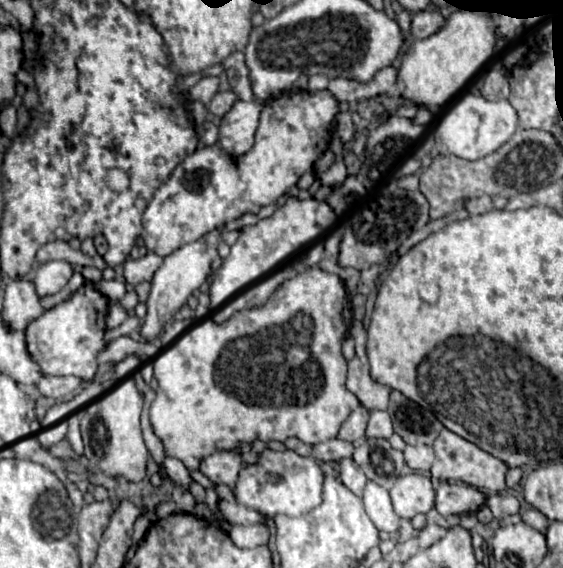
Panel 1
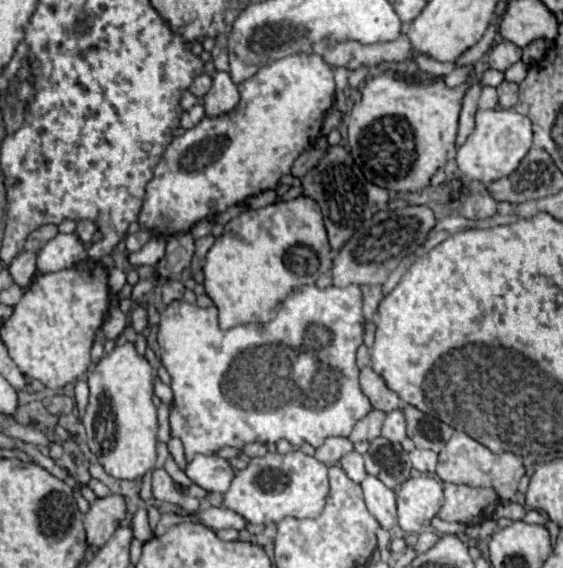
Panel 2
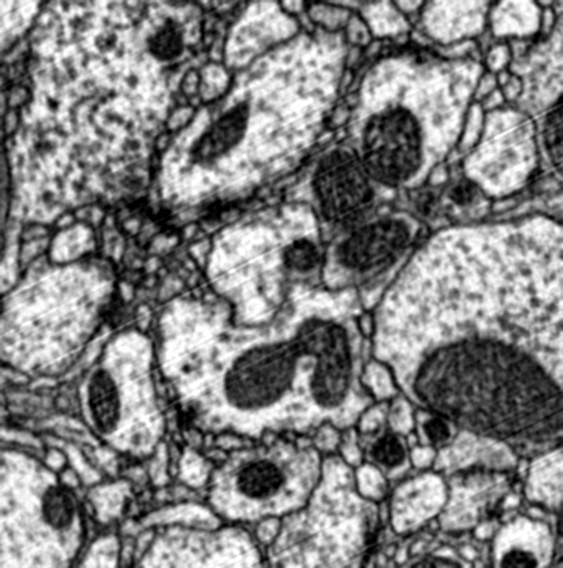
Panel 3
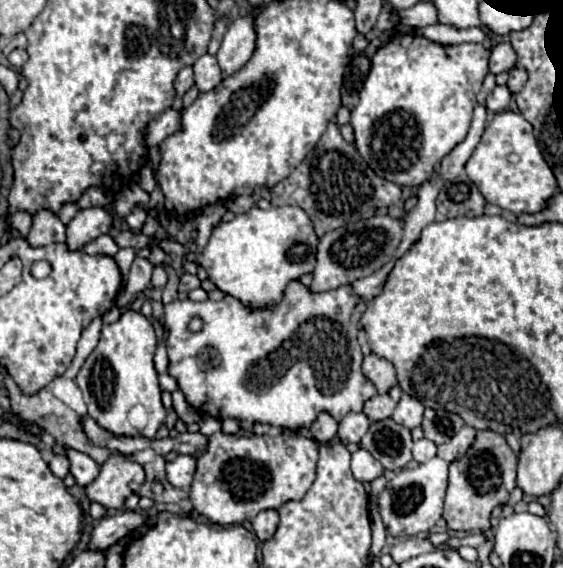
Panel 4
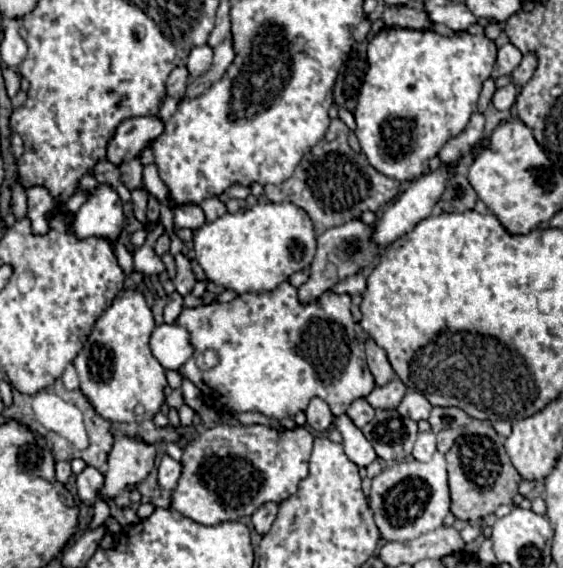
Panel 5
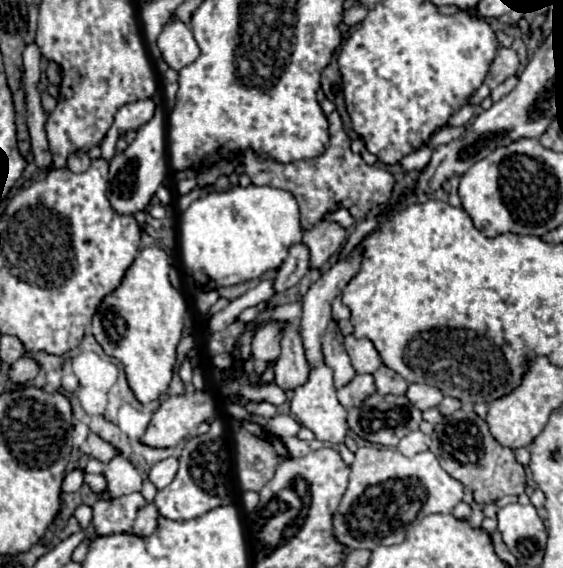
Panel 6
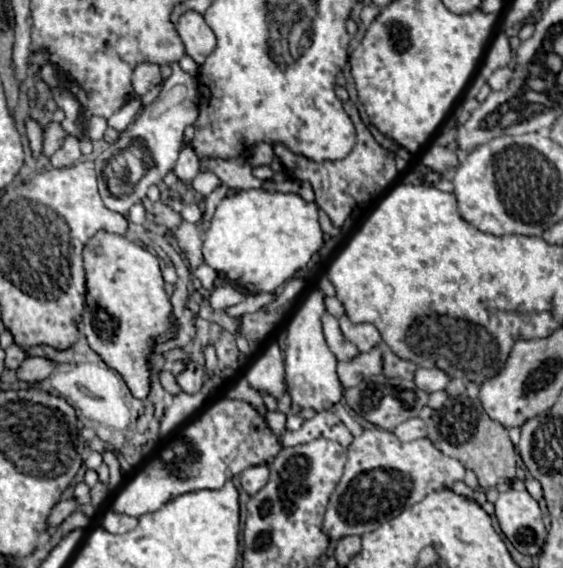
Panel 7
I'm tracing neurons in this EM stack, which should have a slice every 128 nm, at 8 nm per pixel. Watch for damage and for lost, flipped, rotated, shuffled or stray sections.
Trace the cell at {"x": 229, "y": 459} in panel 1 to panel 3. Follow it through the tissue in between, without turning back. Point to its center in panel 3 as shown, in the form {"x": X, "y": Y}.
{"x": 193, "y": 472}

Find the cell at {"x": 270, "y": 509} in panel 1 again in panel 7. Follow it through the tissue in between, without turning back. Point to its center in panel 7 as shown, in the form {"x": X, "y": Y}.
{"x": 215, "y": 442}

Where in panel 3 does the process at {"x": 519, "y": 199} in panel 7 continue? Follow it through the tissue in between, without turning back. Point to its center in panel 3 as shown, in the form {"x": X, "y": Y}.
{"x": 502, "y": 165}

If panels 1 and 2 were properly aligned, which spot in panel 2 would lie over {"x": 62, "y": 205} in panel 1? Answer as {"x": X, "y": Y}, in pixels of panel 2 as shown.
{"x": 56, "y": 196}

